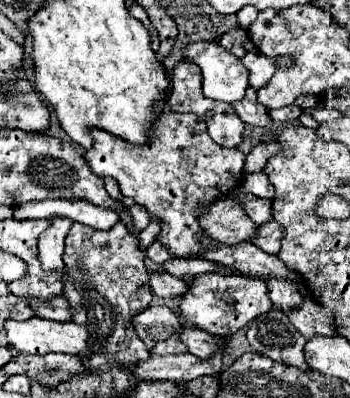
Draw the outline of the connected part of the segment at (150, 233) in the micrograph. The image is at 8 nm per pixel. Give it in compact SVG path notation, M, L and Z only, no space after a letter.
M152 220L152 222L148 224L148 228L138 236L142 250L146 250L146 248L156 240L156 232L158 232L158 224L154 224L154 220Z

